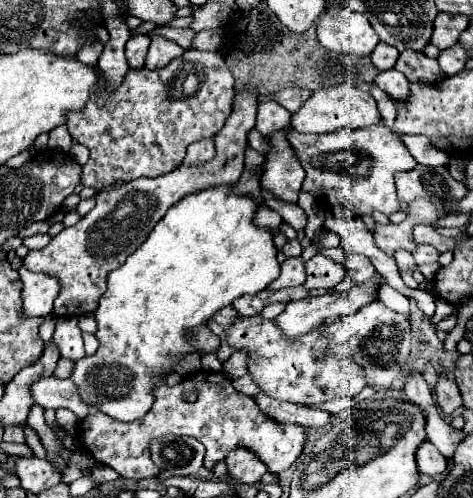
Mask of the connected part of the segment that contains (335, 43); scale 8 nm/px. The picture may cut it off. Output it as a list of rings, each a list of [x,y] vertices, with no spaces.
[[[348,9],[324,11],[316,27],[320,45],[332,53],[366,57],[378,45],[376,33],[372,31],[368,19]]]

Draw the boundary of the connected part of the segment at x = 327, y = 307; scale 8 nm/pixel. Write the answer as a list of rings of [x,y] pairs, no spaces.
[[[352,287],[346,295],[320,295],[306,297],[300,301],[292,301],[286,309],[276,317],[276,325],[288,339],[298,339],[312,329],[324,325],[330,317],[344,317],[356,313],[360,307],[370,303],[368,291],[360,291],[360,287]]]

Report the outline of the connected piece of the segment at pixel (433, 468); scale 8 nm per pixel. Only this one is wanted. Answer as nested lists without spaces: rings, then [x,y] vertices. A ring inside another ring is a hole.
[[[424,441],[416,451],[416,463],[418,463],[420,473],[426,473],[426,475],[434,477],[434,475],[438,475],[446,469],[448,459],[444,459],[440,455],[440,451],[430,441]]]

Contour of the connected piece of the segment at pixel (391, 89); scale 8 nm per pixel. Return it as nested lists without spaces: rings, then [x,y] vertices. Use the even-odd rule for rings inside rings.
[[[388,69],[388,71],[380,71],[374,79],[374,83],[386,91],[392,97],[404,97],[408,95],[408,79],[404,73],[396,71],[396,69]]]

